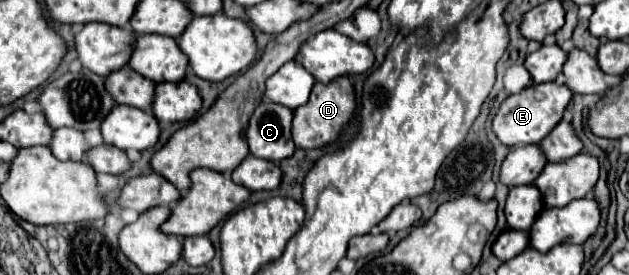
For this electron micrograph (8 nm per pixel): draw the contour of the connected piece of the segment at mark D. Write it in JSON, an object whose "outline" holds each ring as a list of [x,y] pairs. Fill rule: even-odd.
{"outline":[[[346,75],[332,79],[330,83],[316,81],[308,103],[294,109],[292,141],[296,143],[296,147],[302,147],[302,149],[314,149],[314,147],[322,147],[326,143],[332,143],[340,135],[342,127],[350,121],[354,107],[356,107],[354,89],[352,89],[352,83]]]}

